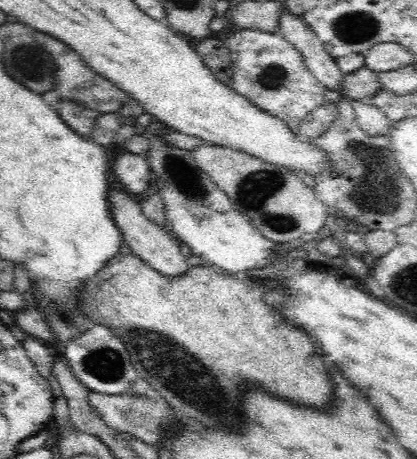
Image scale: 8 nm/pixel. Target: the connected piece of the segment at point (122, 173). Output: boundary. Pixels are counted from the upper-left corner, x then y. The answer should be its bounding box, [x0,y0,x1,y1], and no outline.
[111,152,151,196]

